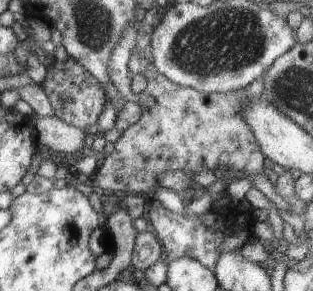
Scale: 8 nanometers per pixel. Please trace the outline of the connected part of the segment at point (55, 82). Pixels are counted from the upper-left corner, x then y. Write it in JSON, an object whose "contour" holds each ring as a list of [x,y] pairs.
{"contour":[[[71,58],[63,63],[56,60],[54,70],[46,72],[42,88],[50,99],[54,115],[68,125],[79,127],[84,131],[88,131],[96,124],[105,101],[109,99],[100,82]]]}

